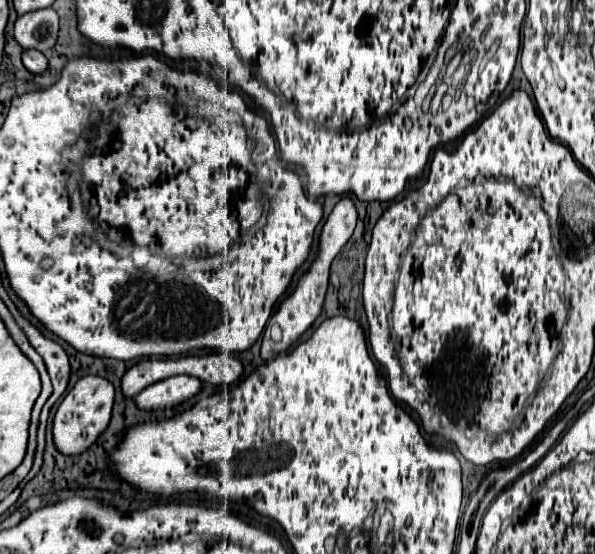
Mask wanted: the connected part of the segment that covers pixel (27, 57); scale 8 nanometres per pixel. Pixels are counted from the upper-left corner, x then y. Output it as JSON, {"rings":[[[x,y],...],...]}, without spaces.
{"rings":[[[26,50],[22,54],[22,64],[30,74],[42,74],[48,68],[46,56],[42,52],[38,52],[38,50]]]}

